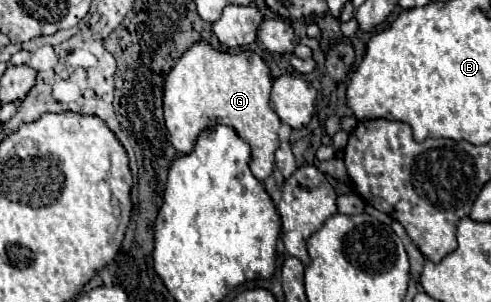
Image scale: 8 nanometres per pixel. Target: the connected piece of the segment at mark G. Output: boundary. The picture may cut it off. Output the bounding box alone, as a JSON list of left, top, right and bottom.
[164,43,280,183]

